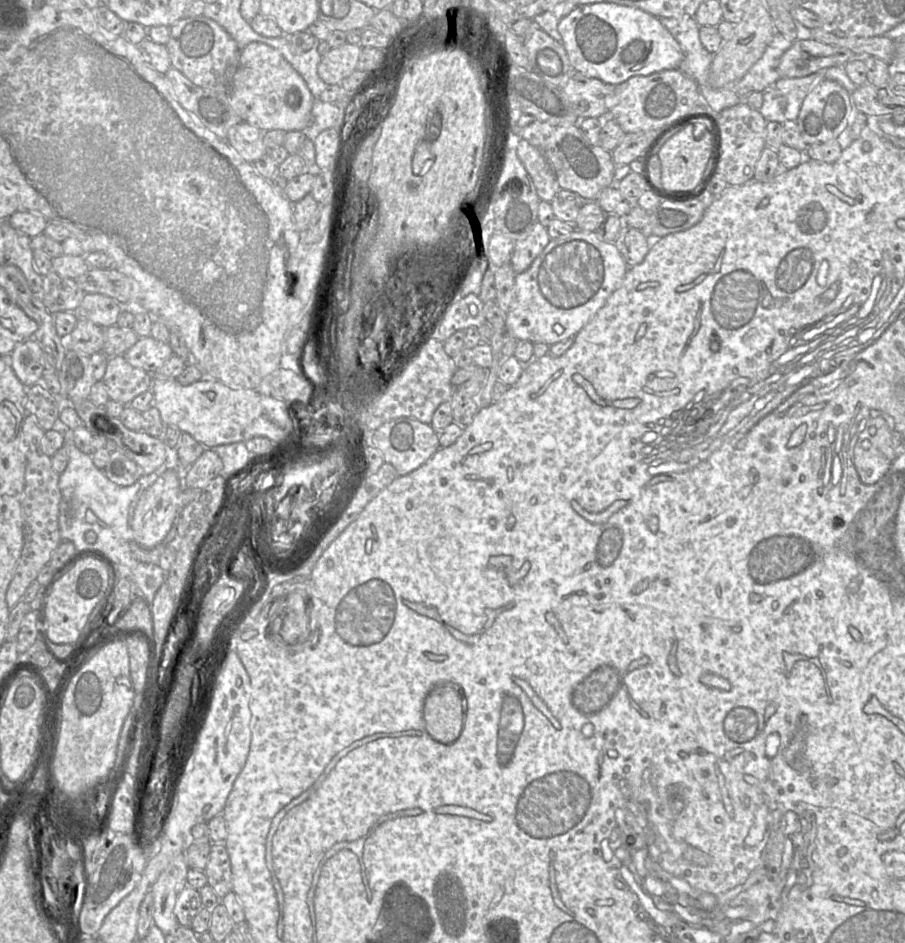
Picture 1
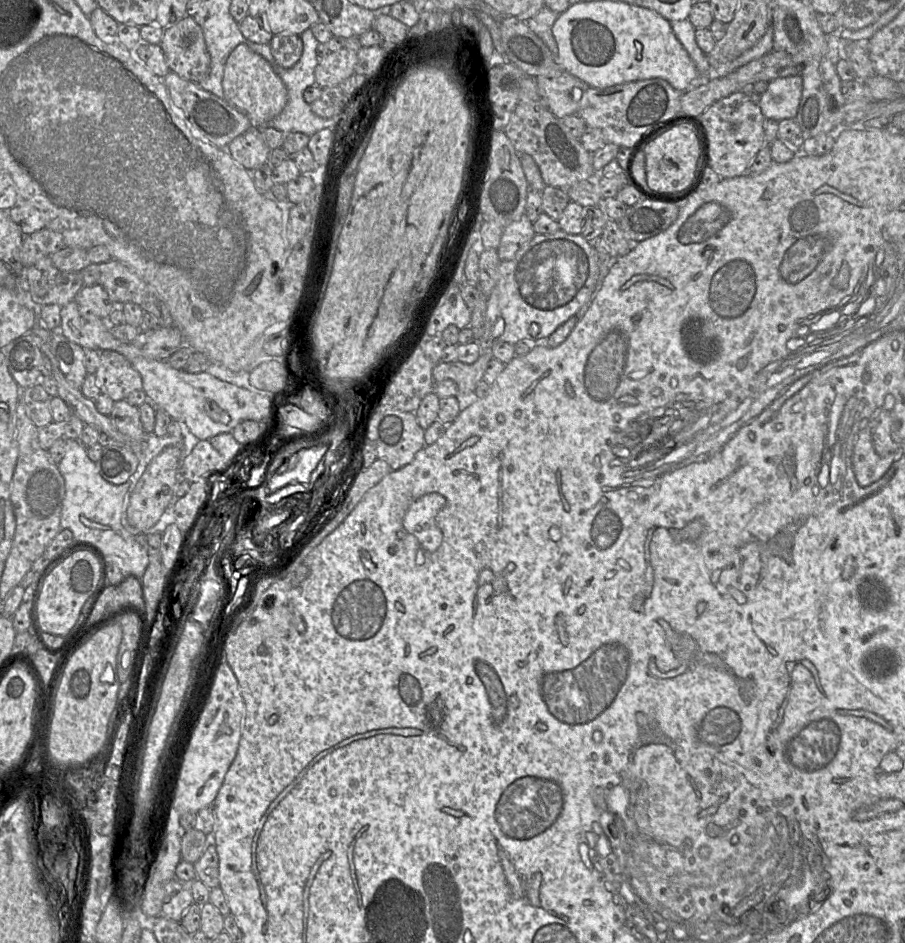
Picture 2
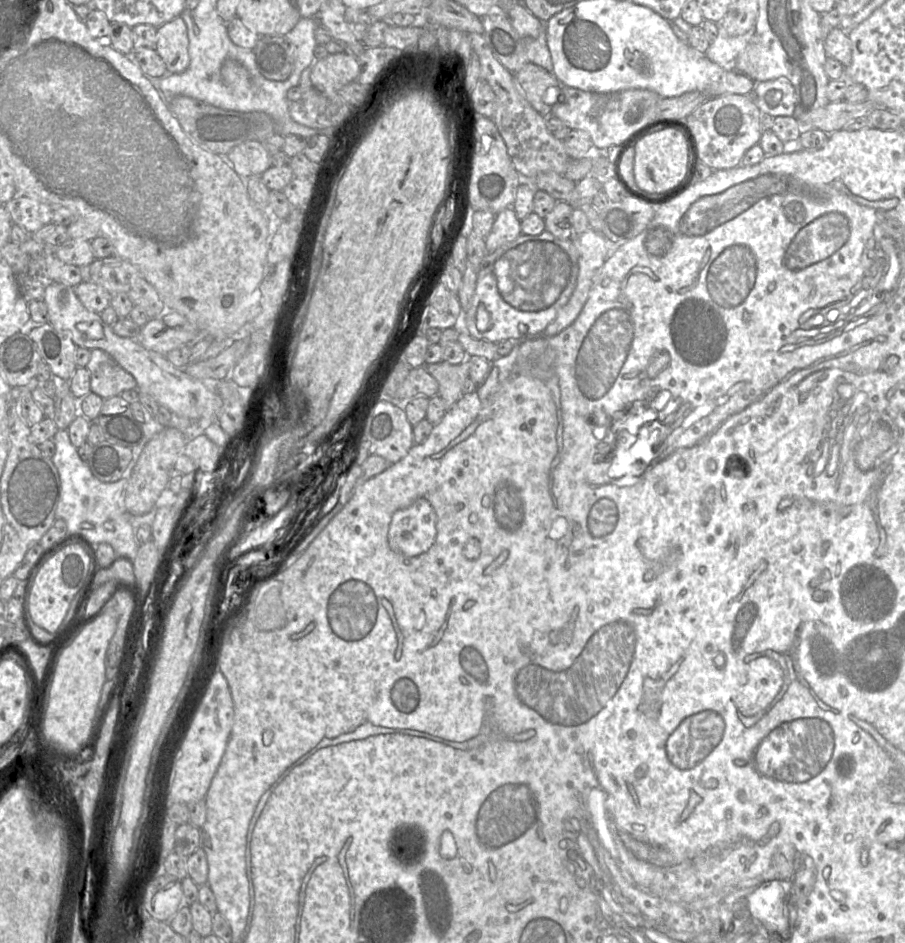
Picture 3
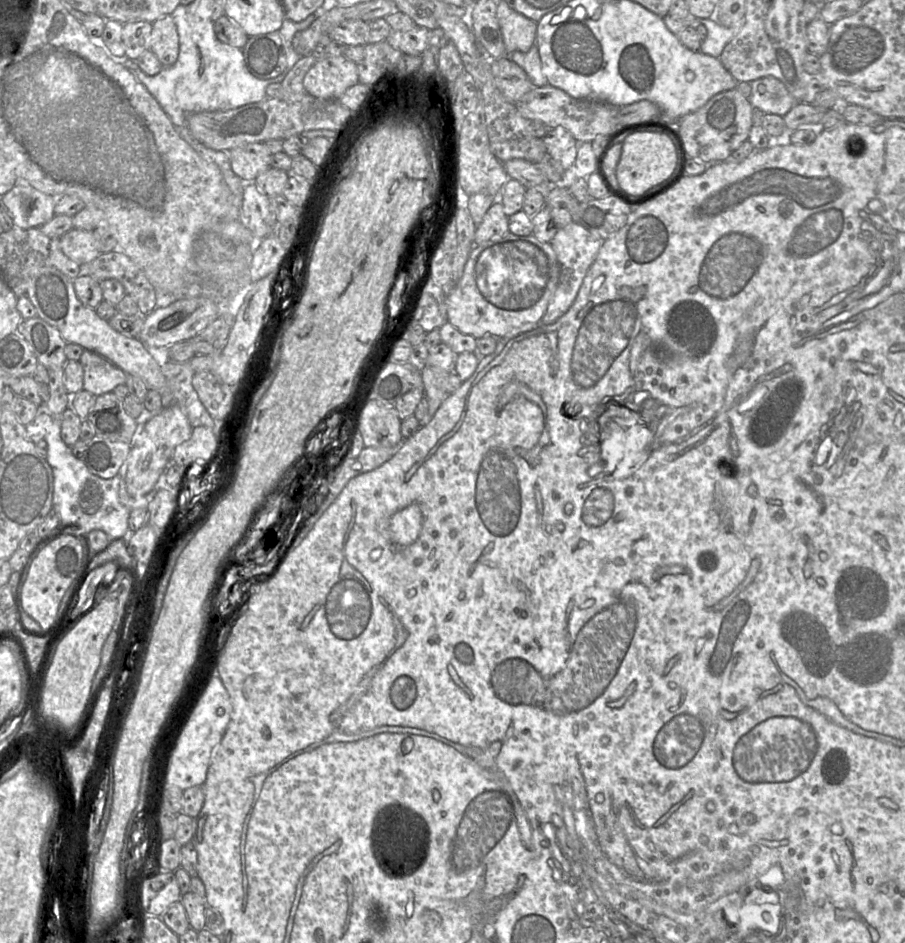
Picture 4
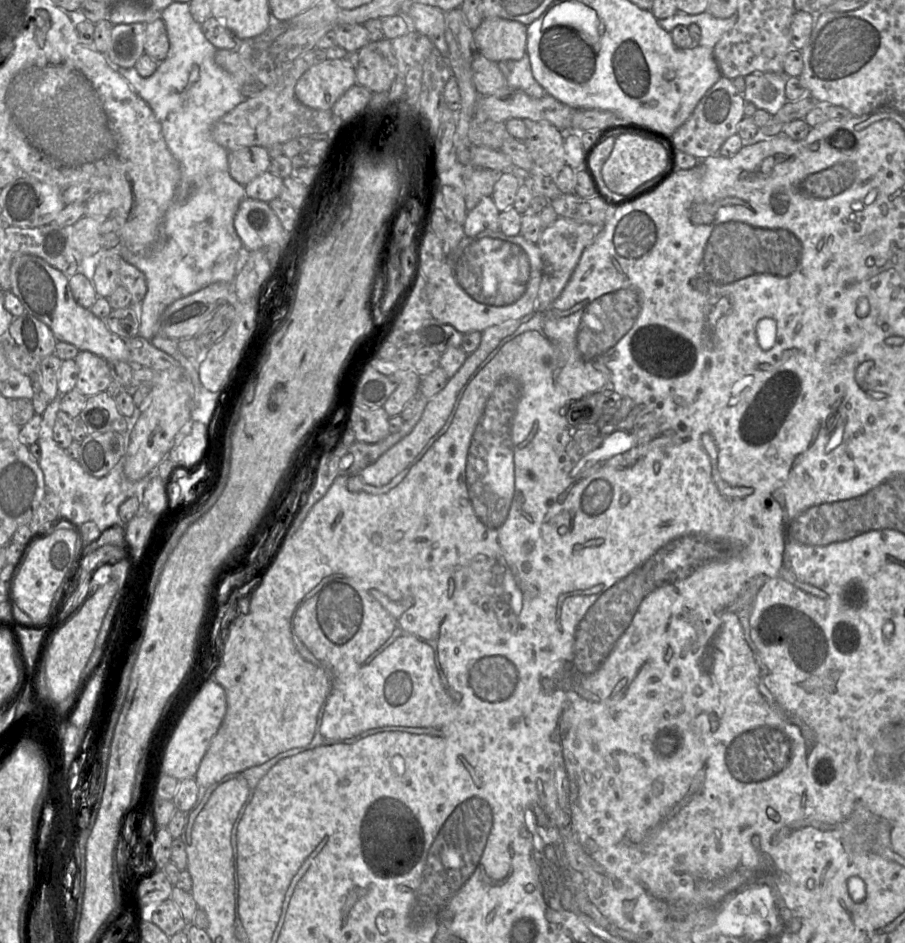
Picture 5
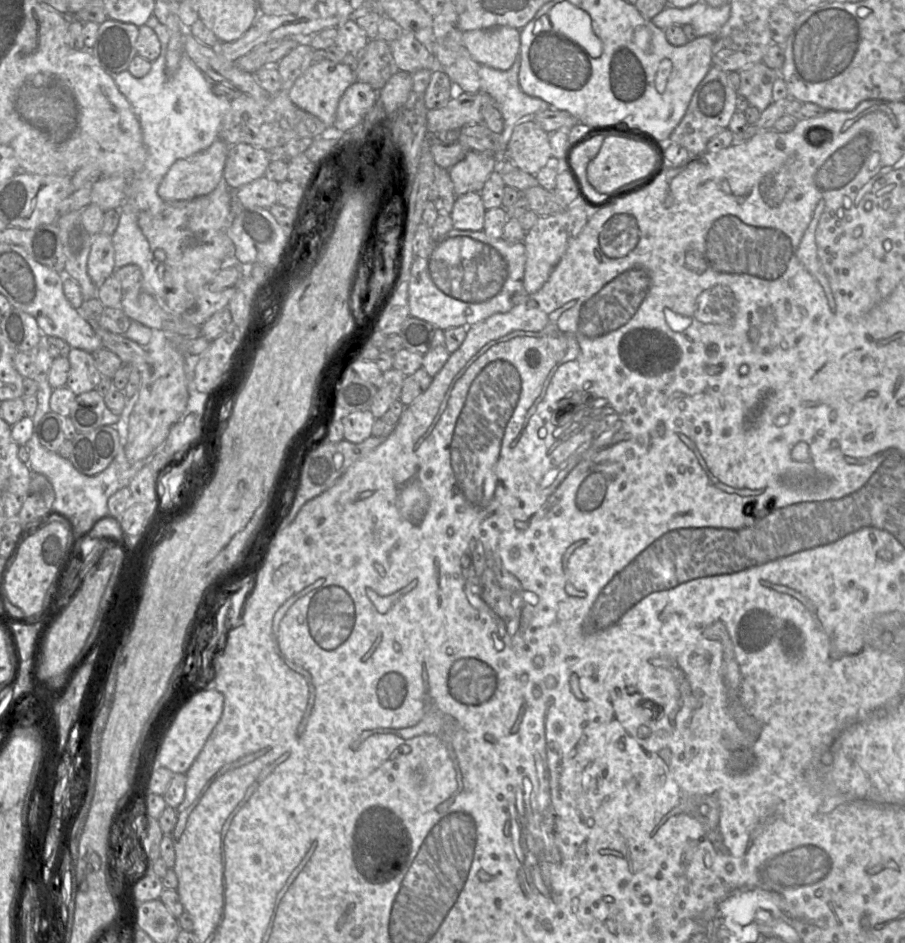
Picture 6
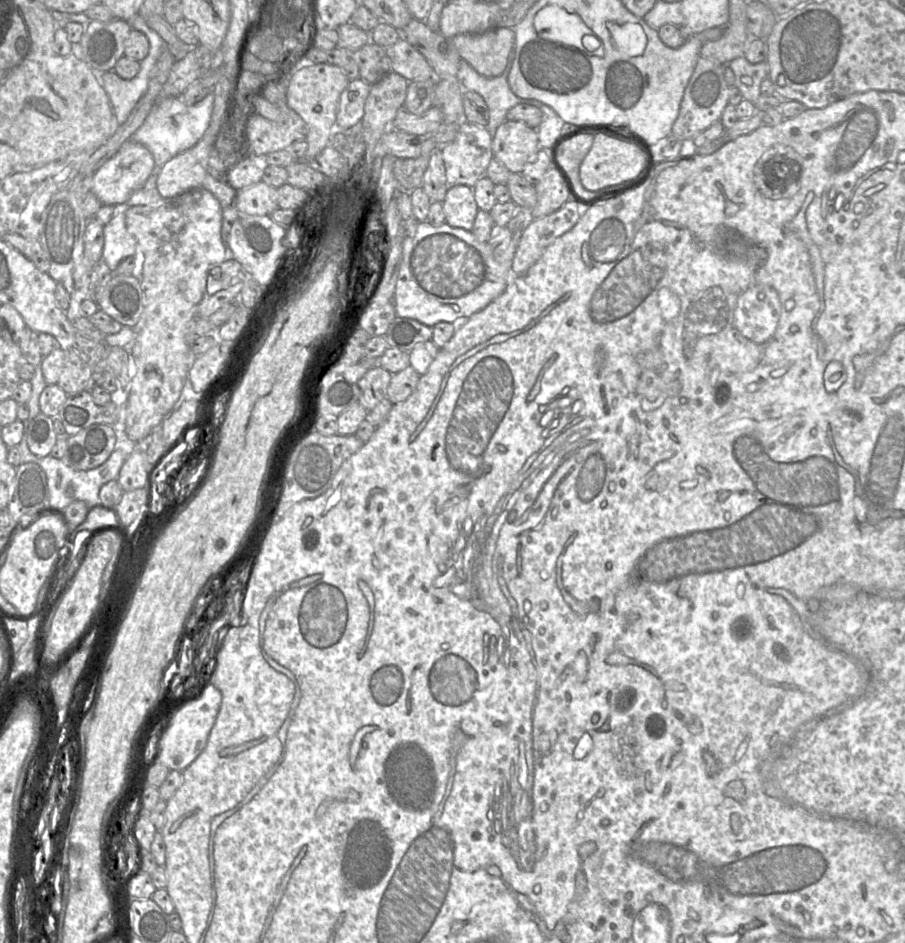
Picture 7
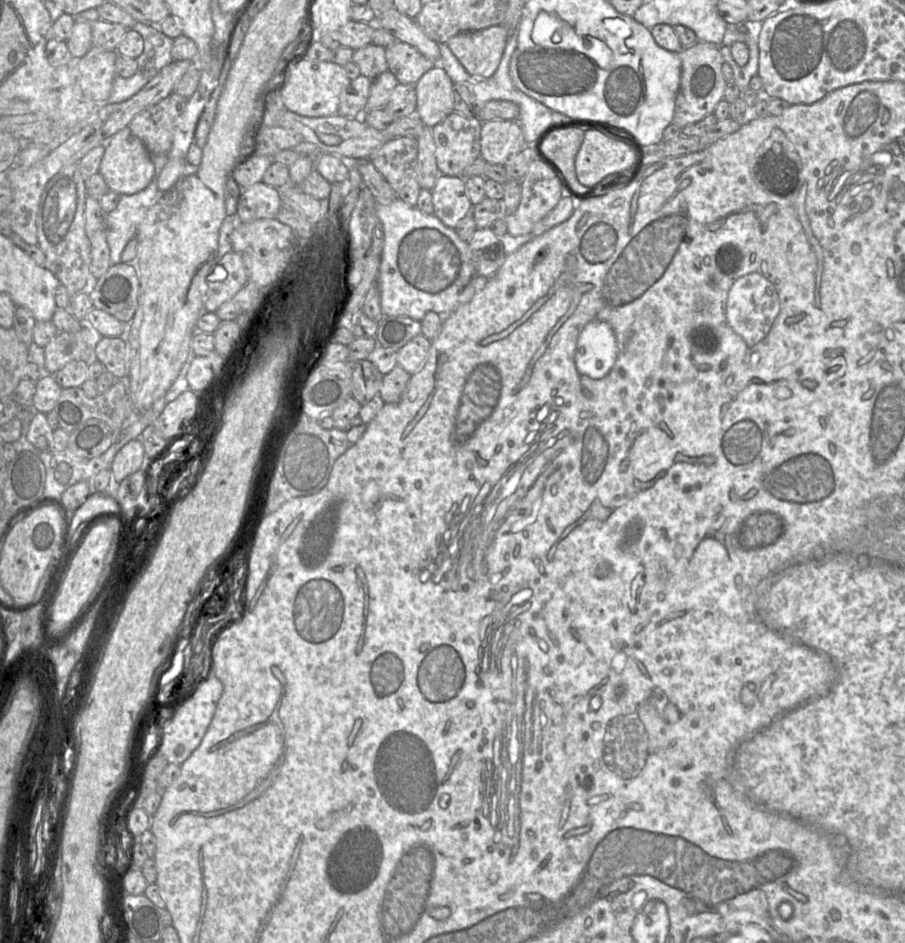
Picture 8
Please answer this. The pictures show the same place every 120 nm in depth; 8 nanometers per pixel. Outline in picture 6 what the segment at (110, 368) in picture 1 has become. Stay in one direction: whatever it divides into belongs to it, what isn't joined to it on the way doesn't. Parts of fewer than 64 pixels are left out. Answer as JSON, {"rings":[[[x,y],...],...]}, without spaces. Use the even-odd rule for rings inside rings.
{"rings":[[[71,348],[67,357],[70,362],[70,370],[66,386],[76,395],[95,390],[102,374],[95,366],[92,353]]]}

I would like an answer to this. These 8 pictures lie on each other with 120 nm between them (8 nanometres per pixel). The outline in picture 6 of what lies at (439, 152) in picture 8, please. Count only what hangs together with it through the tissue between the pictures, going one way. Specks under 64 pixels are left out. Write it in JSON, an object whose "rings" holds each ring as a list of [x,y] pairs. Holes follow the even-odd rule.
{"rings":[[[468,151],[461,161],[449,168],[456,196],[468,192],[480,192],[496,169],[498,158],[501,157],[493,153]]]}

